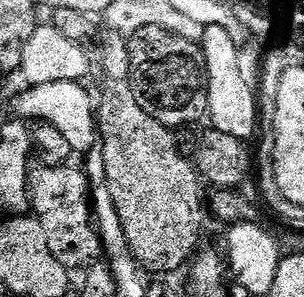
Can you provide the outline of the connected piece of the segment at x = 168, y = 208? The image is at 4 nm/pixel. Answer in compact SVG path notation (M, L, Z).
M120 38L112 39L116 40L104 44L104 97L98 100L98 136L104 153L105 186L120 212L120 222L133 257L149 275L168 274L187 262L200 240L202 182L195 165L180 153L176 145L177 133L150 118L150 114L138 106L132 93L132 81L128 78L128 44Z

